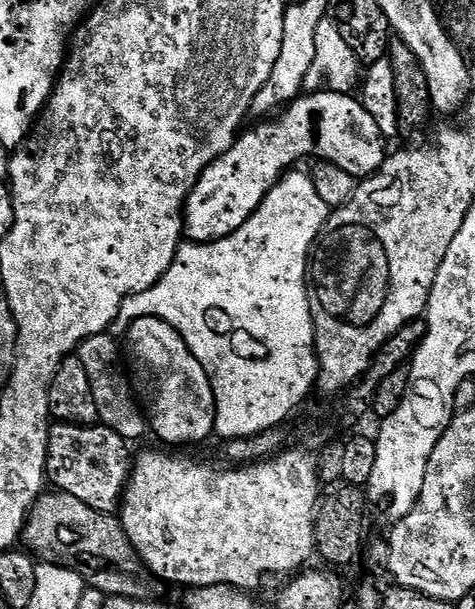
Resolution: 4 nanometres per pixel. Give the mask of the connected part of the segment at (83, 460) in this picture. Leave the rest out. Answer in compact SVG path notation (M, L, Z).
M52 422L47 442L47 479L55 482L58 490L85 501L89 509L108 513L118 512L123 502L123 491L133 466L132 444L102 425L82 427L76 423Z

